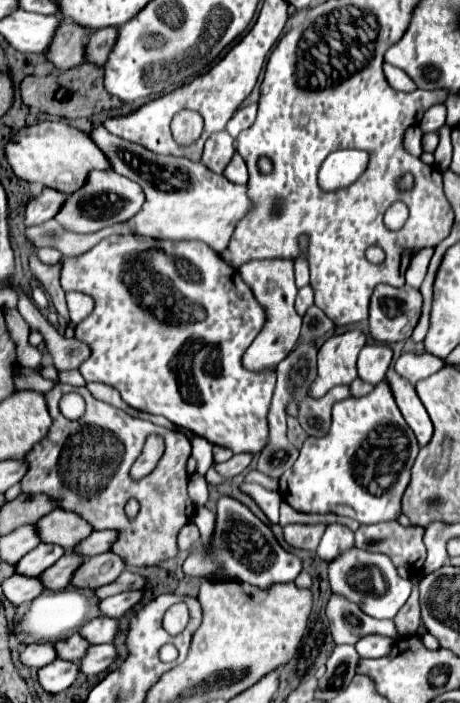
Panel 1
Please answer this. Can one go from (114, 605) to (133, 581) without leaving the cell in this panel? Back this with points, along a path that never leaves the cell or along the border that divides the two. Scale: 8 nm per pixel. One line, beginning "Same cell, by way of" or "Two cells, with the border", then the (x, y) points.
Two cells, with the border (100, 601), (104, 600), (105, 598), (109, 598), (109, 596), (116, 596), (121, 592), (128, 592), (129, 590), (143, 590)

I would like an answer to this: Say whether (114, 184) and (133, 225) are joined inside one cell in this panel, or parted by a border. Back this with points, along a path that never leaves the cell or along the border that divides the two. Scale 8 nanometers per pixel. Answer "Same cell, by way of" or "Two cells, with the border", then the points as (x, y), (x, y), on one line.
Two cells, with the border (112, 226), (120, 224), (121, 222), (129, 221), (129, 218), (136, 216), (141, 211), (141, 208), (144, 206), (144, 201)

